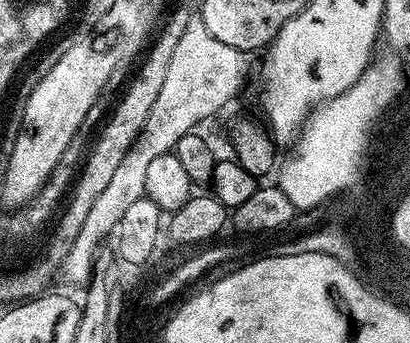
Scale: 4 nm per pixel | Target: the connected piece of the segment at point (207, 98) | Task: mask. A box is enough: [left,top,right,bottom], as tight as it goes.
[61,16,247,287]

